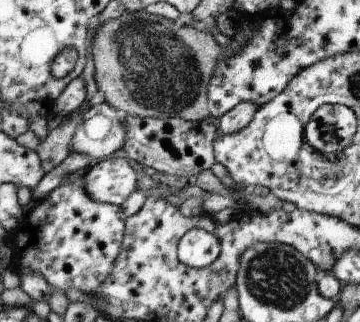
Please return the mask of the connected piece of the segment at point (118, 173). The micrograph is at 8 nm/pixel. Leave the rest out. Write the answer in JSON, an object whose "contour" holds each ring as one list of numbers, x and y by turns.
{"contour":[[114,157,106,159,106,161,102,161,92,168,88,168,83,177,87,185,86,192,98,203,123,205,130,198,130,195,140,190,140,187,138,187,138,181,140,181,138,173,132,167,132,162,129,159,116,159]]}

